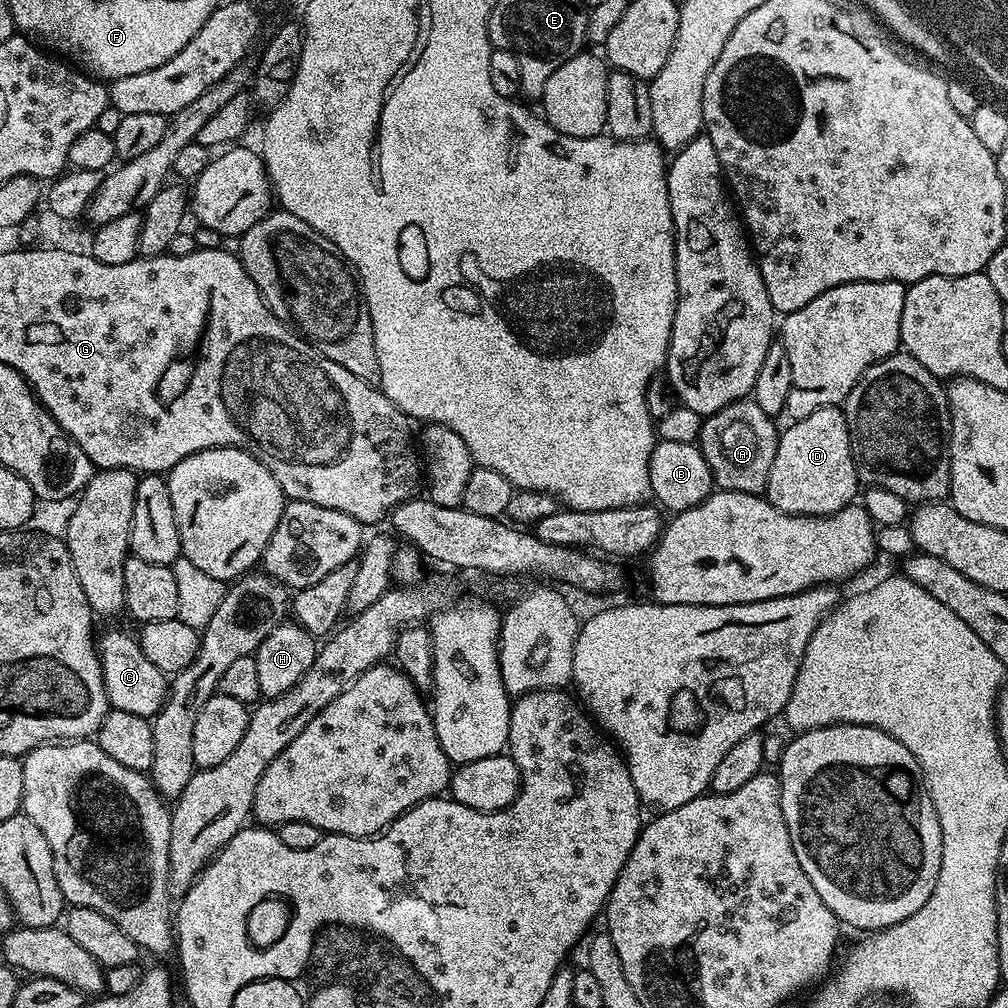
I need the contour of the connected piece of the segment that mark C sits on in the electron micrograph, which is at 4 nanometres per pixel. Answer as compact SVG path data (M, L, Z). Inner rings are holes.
M112 628L109 632L99 633L97 652L100 655L109 705L118 710L126 710L126 714L155 717L168 696L170 680L165 672L154 666L154 662L150 662L150 658L146 658L146 654L142 654L139 639Z

